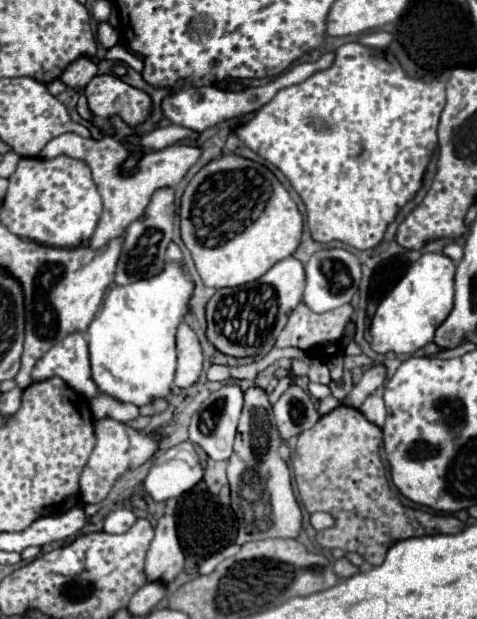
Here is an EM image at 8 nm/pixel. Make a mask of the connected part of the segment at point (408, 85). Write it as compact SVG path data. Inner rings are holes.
M347 42L343 46L339 46L337 50L337 58L333 62L331 68L327 70L321 70L321 72L315 72L313 76L309 76L307 80L303 80L301 84L295 84L295 86L289 86L289 88L283 88L275 94L275 98L271 102L267 102L251 122L247 122L245 126L239 126L237 128L237 136L253 150L257 152L263 160L271 162L273 166L277 166L283 176L291 182L291 186L297 190L297 194L301 196L303 204L305 204L305 210L307 210L307 226L309 226L309 232L311 232L311 238L315 242L333 242L333 240L339 240L339 242L345 242L353 248L359 248L359 250L369 250L369 248L375 248L387 226L395 220L395 214L399 212L399 208L409 202L415 192L421 188L421 180L423 180L423 172L429 164L429 158L433 154L433 150L437 148L437 124L439 124L439 114L445 106L445 80L449 76L449 70L443 72L441 78L433 80L433 82L423 82L423 80L415 80L415 78L409 78L403 68L399 66L397 58L389 52L389 50L373 50L373 48L367 48L363 44L357 44L357 42Z

